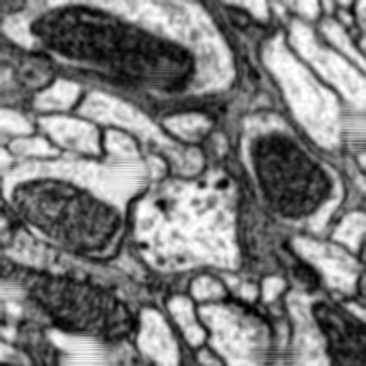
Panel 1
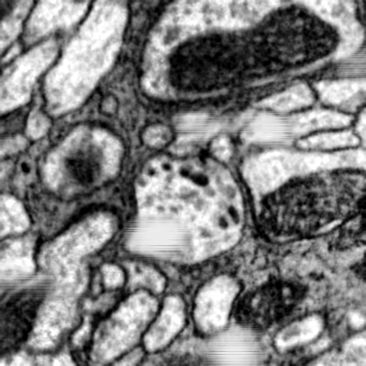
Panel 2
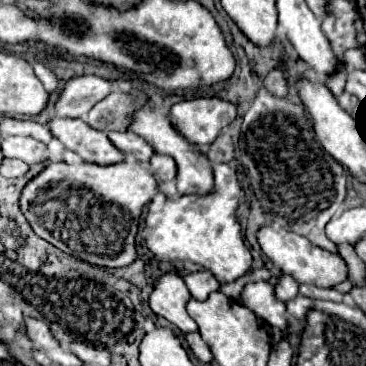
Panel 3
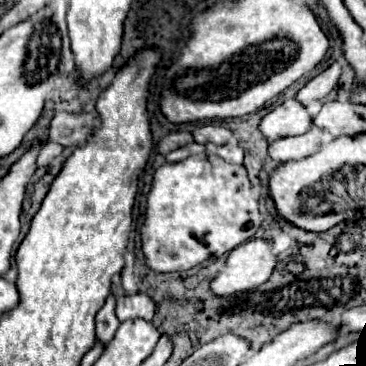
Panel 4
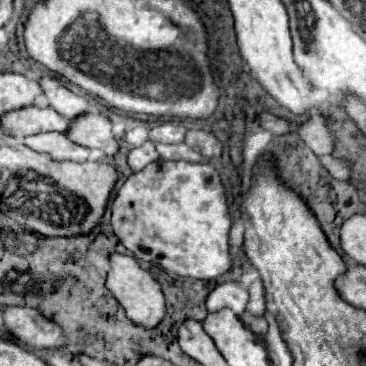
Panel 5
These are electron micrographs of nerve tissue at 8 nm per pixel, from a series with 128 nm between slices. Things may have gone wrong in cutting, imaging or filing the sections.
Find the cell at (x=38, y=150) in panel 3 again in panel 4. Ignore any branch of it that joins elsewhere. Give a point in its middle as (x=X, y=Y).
(x=296, y=148)

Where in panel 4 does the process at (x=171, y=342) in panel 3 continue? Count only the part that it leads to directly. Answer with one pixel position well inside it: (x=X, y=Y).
(x=249, y=265)

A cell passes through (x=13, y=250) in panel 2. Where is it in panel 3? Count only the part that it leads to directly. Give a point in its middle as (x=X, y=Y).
(x=298, y=257)

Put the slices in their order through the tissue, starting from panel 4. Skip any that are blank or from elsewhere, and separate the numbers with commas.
4, 5, 2, 1, 3

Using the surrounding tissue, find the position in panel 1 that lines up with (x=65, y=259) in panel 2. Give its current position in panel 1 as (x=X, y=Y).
(x=299, y=277)

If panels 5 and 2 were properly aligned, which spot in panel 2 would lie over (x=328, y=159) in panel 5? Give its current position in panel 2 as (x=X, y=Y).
(x=40, y=139)

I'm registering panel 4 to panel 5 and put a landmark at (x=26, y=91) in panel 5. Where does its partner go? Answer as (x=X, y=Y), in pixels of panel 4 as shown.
(x=336, y=89)

